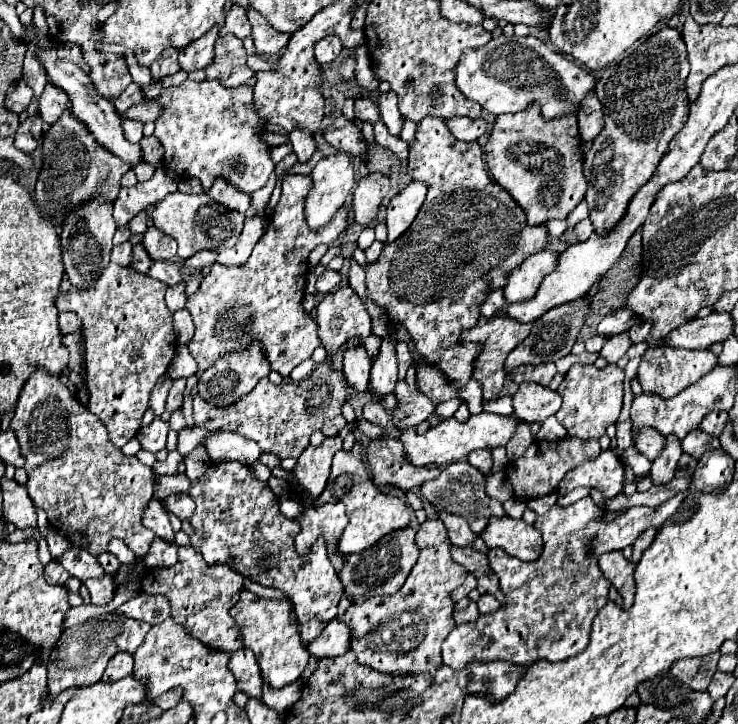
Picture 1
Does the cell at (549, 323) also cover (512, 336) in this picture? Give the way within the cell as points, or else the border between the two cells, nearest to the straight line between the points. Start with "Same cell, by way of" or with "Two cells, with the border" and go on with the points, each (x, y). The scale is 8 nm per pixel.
Two cells, with the border (507, 375), (507, 357), (511, 354), (511, 351), (515, 350), (515, 347), (518, 347), (530, 335), (531, 329), (533, 328), (533, 322)

